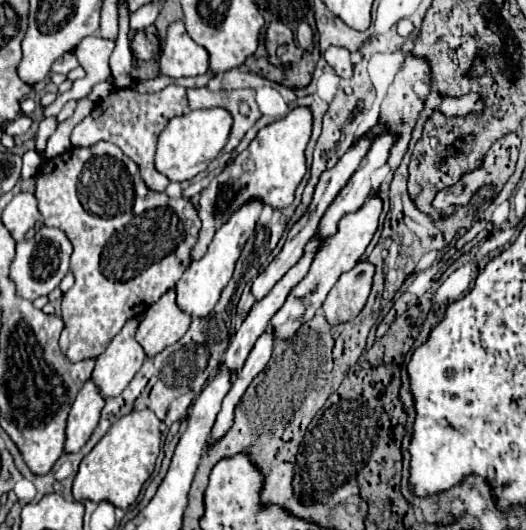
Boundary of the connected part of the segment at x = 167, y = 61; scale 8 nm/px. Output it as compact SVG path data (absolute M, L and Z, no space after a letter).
M182 21L168 27L168 37L160 53L160 73L174 79L208 73L208 51L192 41Z

